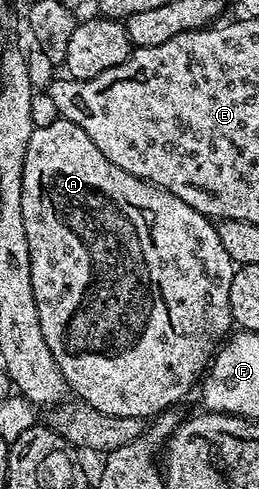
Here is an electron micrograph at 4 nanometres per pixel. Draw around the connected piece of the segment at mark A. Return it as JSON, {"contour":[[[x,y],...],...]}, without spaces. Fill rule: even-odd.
{"contour":[[[54,118],[48,124],[40,123],[36,127],[33,138],[29,138],[29,150],[25,150],[25,174],[21,182],[21,218],[25,218],[25,238],[29,238],[29,258],[31,259],[31,281],[33,282],[33,298],[37,306],[37,318],[41,320],[41,334],[45,334],[45,342],[49,346],[49,350],[53,354],[53,358],[57,362],[57,366],[61,370],[66,387],[76,392],[74,394],[80,401],[95,407],[102,414],[113,416],[139,416],[144,418],[154,418],[161,412],[174,409],[178,400],[183,400],[191,392],[191,387],[200,383],[201,377],[206,373],[217,349],[228,339],[229,333],[233,328],[231,319],[231,311],[229,310],[229,286],[233,282],[233,274],[237,267],[234,260],[229,258],[229,253],[225,250],[225,246],[221,246],[221,238],[219,237],[218,227],[208,217],[202,216],[197,210],[193,210],[193,206],[189,206],[185,202],[181,202],[181,198],[177,198],[173,194],[169,194],[163,188],[159,188],[155,184],[150,184],[148,180],[129,174],[125,170],[121,170],[121,166],[113,166],[113,162],[109,162],[109,158],[105,158],[105,154],[101,154],[101,150],[97,150],[97,146],[93,146],[93,142],[89,138],[89,134],[85,134],[85,130],[81,130],[81,126],[77,126],[73,122],[62,118]]]}

